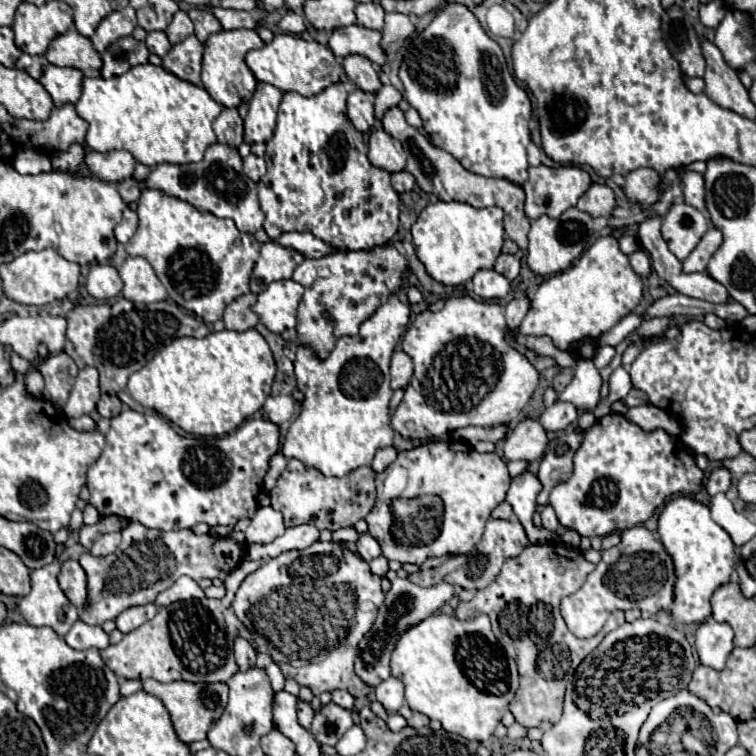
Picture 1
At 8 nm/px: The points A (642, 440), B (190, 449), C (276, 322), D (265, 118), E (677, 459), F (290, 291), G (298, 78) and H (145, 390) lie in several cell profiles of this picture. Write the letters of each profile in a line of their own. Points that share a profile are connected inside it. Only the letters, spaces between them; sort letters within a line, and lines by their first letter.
A E
B
C F
D
G
H

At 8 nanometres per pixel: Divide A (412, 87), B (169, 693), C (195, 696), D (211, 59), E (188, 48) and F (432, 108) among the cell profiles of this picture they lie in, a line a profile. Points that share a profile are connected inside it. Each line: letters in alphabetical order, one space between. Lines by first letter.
A F
B C
D
E

